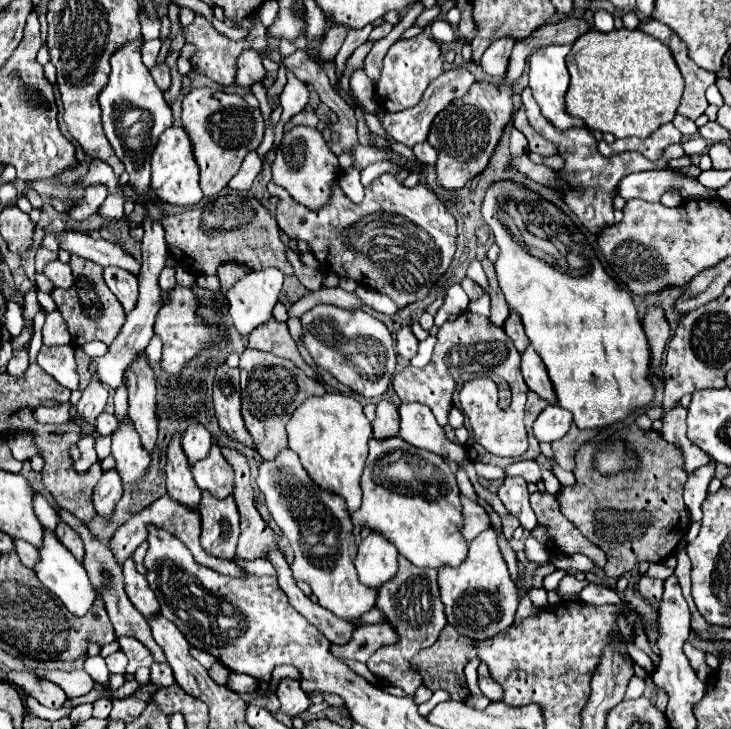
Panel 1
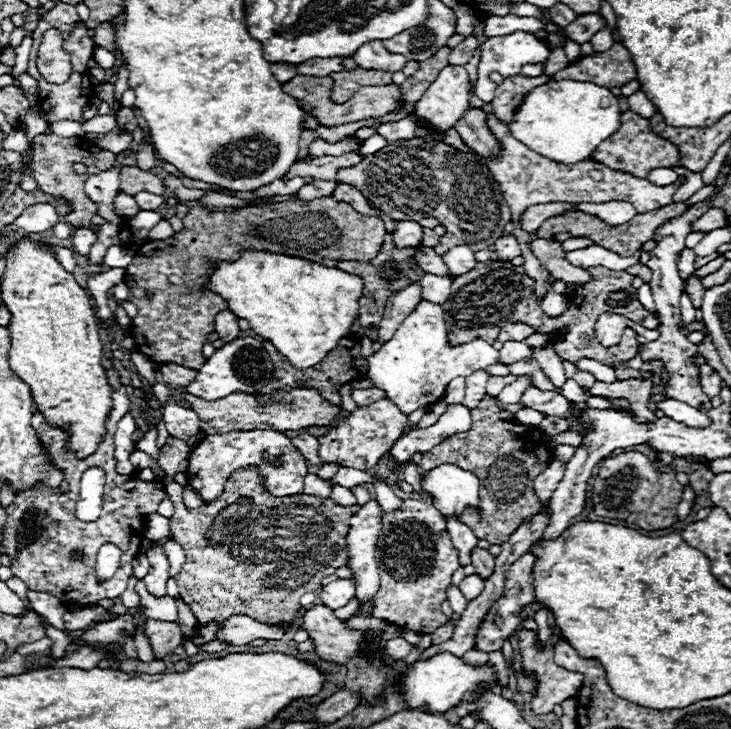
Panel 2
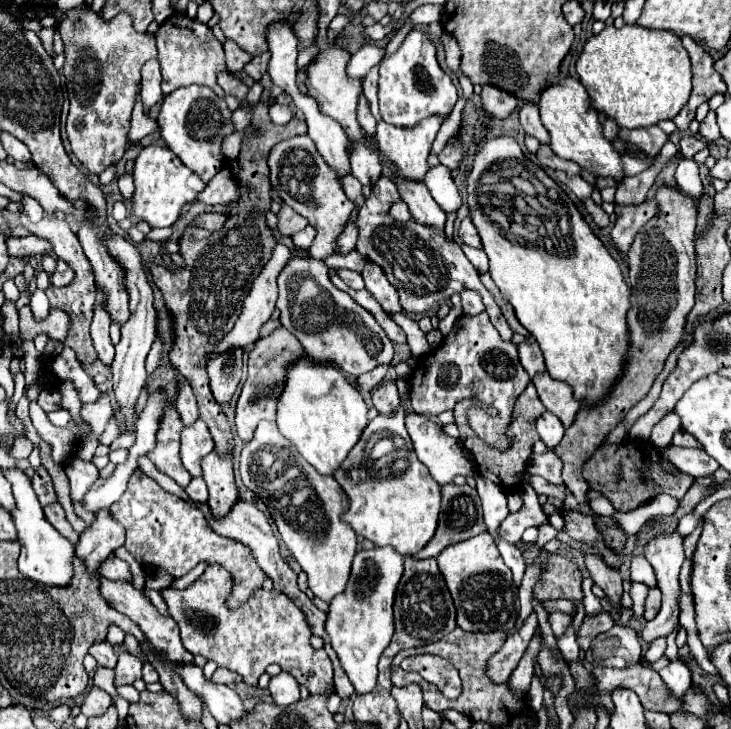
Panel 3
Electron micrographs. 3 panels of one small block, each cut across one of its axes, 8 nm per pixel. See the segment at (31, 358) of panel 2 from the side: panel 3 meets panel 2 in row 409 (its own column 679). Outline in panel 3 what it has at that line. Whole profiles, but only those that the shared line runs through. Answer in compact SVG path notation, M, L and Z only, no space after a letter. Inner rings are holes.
M636 24L624 26L620 30L616 30L614 26L606 26L598 36L590 38L576 62L576 72L592 98L592 106L614 118L622 128L652 126L658 120L674 118L688 102L692 92L690 56L682 46L680 36L670 30L646 30Z

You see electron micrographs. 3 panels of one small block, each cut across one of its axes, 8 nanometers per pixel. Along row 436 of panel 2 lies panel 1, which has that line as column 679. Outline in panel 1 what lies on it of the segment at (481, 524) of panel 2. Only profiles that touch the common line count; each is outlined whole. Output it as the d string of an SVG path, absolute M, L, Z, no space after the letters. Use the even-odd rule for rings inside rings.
M634 422L614 432L612 438L624 440L640 454L640 470L602 476L592 464L600 444L584 444L576 452L576 484L562 486L556 500L560 504L560 512L592 544L606 552L606 576L618 578L638 562L660 562L666 556L672 556L690 528L690 514L682 500L686 472L680 448L666 442L660 432L642 430Z

